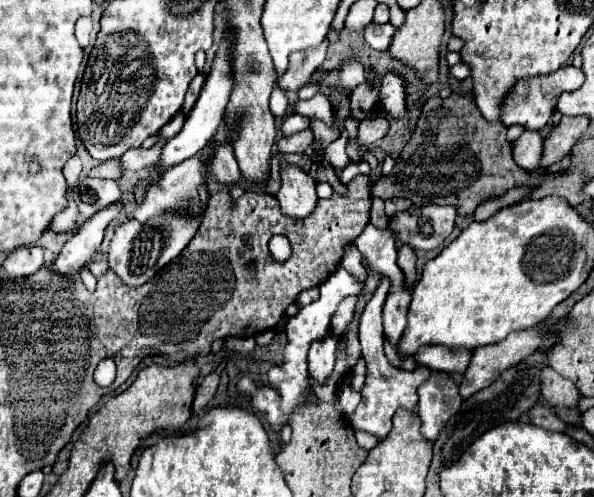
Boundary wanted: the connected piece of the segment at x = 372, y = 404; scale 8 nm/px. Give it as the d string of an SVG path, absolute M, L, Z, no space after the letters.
M382 277L378 289L374 291L372 299L366 303L364 313L360 317L360 345L362 345L362 359L366 361L366 383L362 387L362 401L358 409L352 413L350 423L356 429L368 431L380 439L384 439L390 429L392 429L392 415L396 413L398 407L414 409L418 403L418 385L421 385L430 377L428 367L416 367L414 371L396 369L390 365L386 355L384 355L384 341L382 341L382 307L386 301L386 295L390 291L390 281Z

